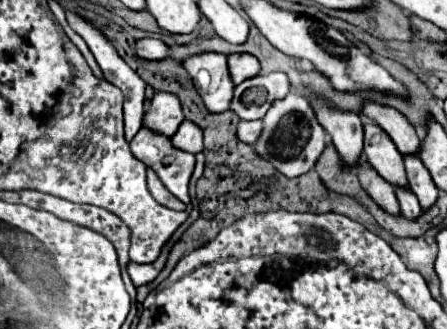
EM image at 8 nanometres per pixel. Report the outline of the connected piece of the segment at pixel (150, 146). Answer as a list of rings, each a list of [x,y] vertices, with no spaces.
[[[141,127],[141,131],[131,141],[133,155],[151,167],[163,185],[183,203],[189,203],[187,185],[195,167],[195,155],[187,151],[177,151],[171,145],[171,139],[165,135],[153,135],[149,127]]]

